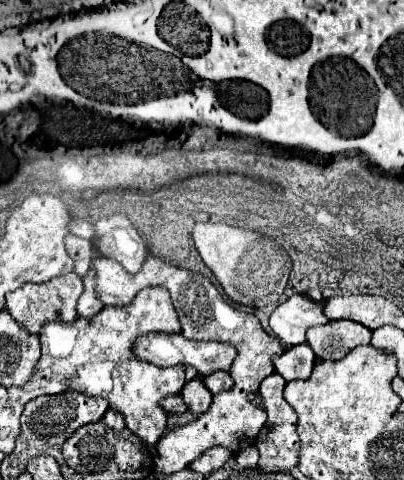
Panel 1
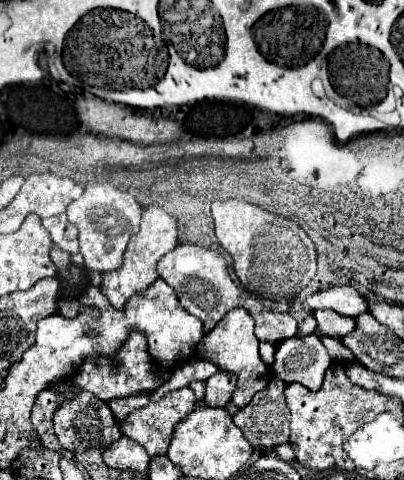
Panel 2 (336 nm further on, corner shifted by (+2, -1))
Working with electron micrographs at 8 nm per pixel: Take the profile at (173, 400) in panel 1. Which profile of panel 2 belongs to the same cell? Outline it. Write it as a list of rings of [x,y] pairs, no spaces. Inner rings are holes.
[[[189,387],[177,389],[173,393],[167,393],[161,401],[149,403],[147,407],[141,407],[141,409],[129,413],[129,417],[121,423],[121,433],[127,435],[129,439],[141,443],[151,457],[153,455],[165,455],[167,447],[169,447],[169,441],[173,437],[175,425],[179,421],[183,421],[195,409],[195,403],[197,403],[197,399],[195,399],[195,395],[193,395],[193,391]]]

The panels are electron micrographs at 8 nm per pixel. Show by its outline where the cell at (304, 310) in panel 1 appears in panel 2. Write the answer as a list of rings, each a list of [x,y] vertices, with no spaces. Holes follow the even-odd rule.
[[[331,287],[303,299],[301,307],[309,313],[317,309],[331,309],[343,317],[357,317],[367,311],[367,301],[351,287]]]

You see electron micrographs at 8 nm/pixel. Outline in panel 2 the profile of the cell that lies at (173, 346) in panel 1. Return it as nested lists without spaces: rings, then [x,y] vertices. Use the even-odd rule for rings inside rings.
[[[233,309],[197,345],[197,353],[201,355],[203,361],[211,361],[221,371],[227,371],[237,377],[237,385],[235,385],[235,391],[231,397],[231,401],[237,407],[247,405],[251,401],[251,397],[259,389],[265,389],[267,381],[271,381],[271,377],[273,377],[271,367],[265,367],[265,363],[259,357],[259,341],[255,341],[253,327],[255,327],[255,321],[247,309]]]

